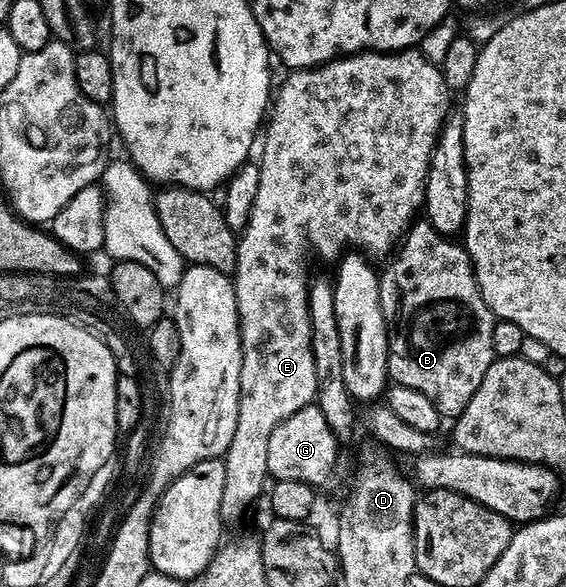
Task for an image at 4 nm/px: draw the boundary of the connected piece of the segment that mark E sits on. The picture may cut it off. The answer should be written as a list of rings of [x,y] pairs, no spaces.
[[[421,50],[355,52],[352,56],[340,56],[337,60],[330,60],[327,64],[319,64],[316,68],[299,68],[291,71],[289,75],[290,77],[279,88],[277,85],[276,95],[273,97],[272,107],[269,109],[268,119],[264,124],[264,135],[260,140],[262,160],[257,161],[260,170],[260,190],[256,190],[256,202],[252,206],[252,214],[248,218],[246,227],[238,236],[238,257],[232,273],[236,306],[238,307],[240,342],[242,343],[242,365],[240,366],[240,402],[236,418],[236,434],[232,434],[232,442],[224,457],[226,485],[220,502],[220,510],[222,519],[226,522],[240,519],[249,510],[250,503],[261,492],[263,495],[270,476],[268,438],[272,434],[272,430],[276,430],[276,426],[280,426],[280,422],[284,422],[289,416],[296,414],[296,410],[307,408],[310,404],[315,403],[318,394],[316,365],[312,362],[312,330],[308,314],[308,294],[312,280],[311,277],[306,277],[306,251],[309,250],[311,244],[324,259],[331,260],[331,262],[337,261],[351,246],[371,257],[382,255],[385,257],[387,254],[393,253],[396,245],[406,235],[407,228],[415,219],[414,211],[417,208],[419,211],[423,207],[426,199],[426,175],[430,165],[430,155],[438,141],[442,123],[452,112],[452,108],[450,108],[452,93],[444,82],[441,67],[433,64],[428,58],[424,58]]]

